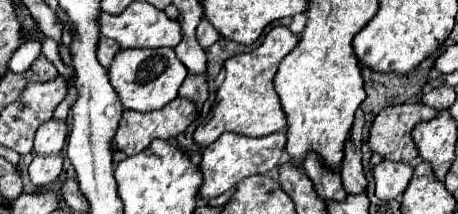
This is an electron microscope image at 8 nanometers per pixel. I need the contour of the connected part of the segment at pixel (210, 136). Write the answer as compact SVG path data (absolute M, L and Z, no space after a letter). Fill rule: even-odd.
M275 26L265 36L263 44L249 52L249 54L237 54L225 62L225 80L217 90L217 106L213 108L213 114L207 122L201 122L193 134L193 140L207 148L213 144L223 132L235 132L243 136L267 136L273 132L279 132L287 126L285 112L279 104L279 98L273 90L273 76L277 72L279 62L297 46L299 36L293 34L287 26ZM231 128L251 128L251 130L231 130Z

